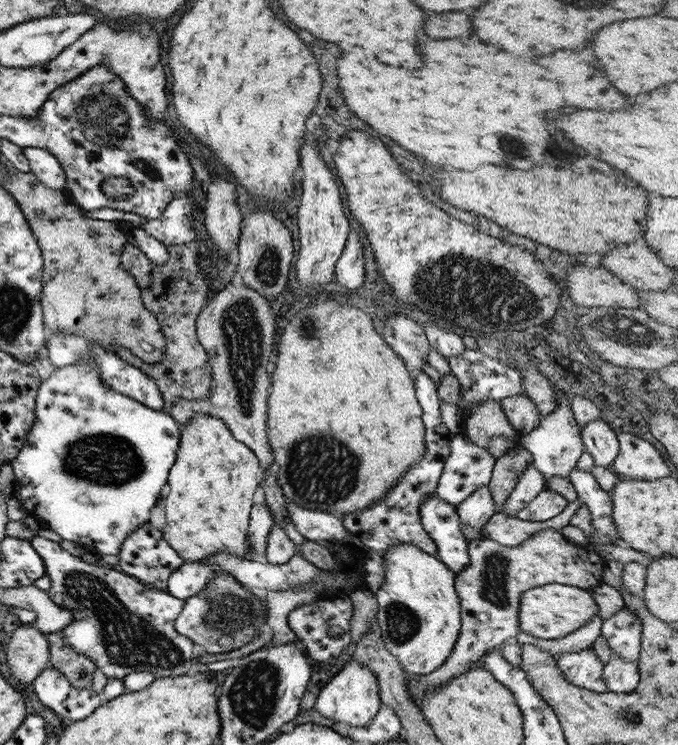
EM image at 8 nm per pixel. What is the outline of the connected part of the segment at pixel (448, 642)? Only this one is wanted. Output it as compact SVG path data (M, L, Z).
M395 543L384 550L382 557L384 558L384 574L381 586L378 586L378 589L374 592L378 607L376 622L377 629L379 629L379 636L381 636L381 642L383 642L385 650L389 651L398 660L400 664L399 668L401 668L401 672L403 672L405 677L425 676L433 672L433 670L436 670L436 668L441 666L444 660L449 657L457 641L457 636L459 635L459 597L454 589L454 572L449 570L449 567L445 566L435 555L427 554L413 543Z

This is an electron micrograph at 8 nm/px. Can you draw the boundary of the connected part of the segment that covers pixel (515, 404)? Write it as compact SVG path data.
M516 394L515 396L503 397L499 402L507 422L519 434L529 433L539 425L542 416L538 413L533 401L527 396Z

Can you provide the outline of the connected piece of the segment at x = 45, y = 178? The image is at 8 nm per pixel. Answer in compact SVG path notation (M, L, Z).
M26 147L21 149L21 152L29 164L30 173L37 180L51 190L65 191L65 174L61 169L61 164L47 150Z

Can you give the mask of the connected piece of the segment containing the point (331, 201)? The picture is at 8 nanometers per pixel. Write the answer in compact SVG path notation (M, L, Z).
M305 140L299 149L299 167L303 172L301 184L301 198L297 208L297 230L299 238L299 250L295 262L295 274L297 282L301 286L311 284L325 284L335 276L335 264L345 246L345 239L349 232L349 222L343 210L341 192L334 172L329 170L323 162L326 158L319 156L319 147L313 146L309 140Z

